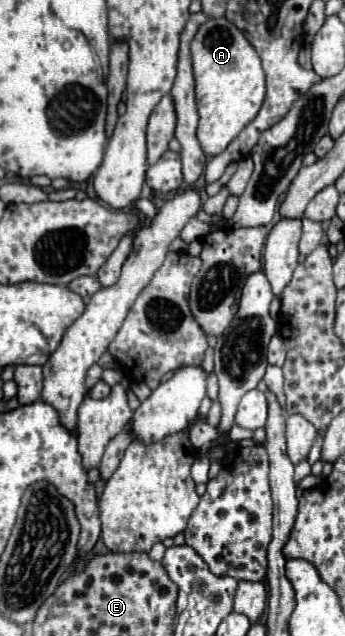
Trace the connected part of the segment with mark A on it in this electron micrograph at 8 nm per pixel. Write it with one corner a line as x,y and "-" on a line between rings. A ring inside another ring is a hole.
209,18
191,42
195,94
199,110
197,140
207,156
221,154
255,118
265,98
265,74
255,48
227,18

